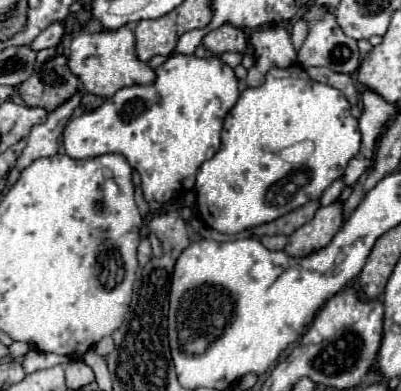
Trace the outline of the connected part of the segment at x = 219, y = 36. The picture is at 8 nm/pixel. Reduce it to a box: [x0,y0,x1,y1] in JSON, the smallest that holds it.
[203,24,247,54]

